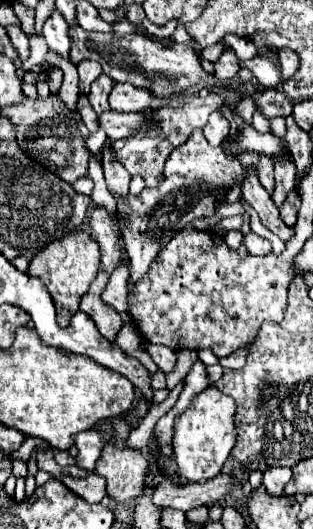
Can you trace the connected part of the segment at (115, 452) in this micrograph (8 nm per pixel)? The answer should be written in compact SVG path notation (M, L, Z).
M108 443L96 463L94 473L106 479L108 495L114 501L124 503L140 497L146 485L144 477L148 473L148 467L148 455L144 455L142 451Z

